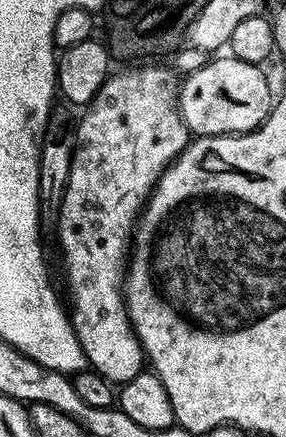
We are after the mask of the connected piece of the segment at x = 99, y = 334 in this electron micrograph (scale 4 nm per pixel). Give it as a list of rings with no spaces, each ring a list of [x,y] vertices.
[[[145,63],[142,69],[133,69],[137,67],[125,67],[122,73],[114,72],[103,83],[103,87],[94,96],[93,100],[88,105],[84,106],[85,113],[76,122],[75,128],[77,130],[77,140],[75,141],[75,151],[73,152],[73,162],[71,163],[71,179],[67,179],[67,191],[63,195],[63,203],[59,211],[59,219],[57,220],[57,227],[55,236],[57,236],[57,245],[61,248],[61,257],[65,260],[65,277],[69,280],[69,297],[73,300],[73,309],[71,305],[71,320],[73,329],[77,333],[79,343],[85,352],[86,362],[96,372],[100,373],[109,383],[124,383],[135,379],[135,375],[139,375],[147,365],[147,358],[145,349],[141,346],[141,341],[137,337],[133,325],[129,322],[129,312],[125,306],[125,295],[123,286],[125,284],[125,275],[127,266],[131,260],[131,242],[133,239],[133,230],[135,222],[141,216],[142,209],[145,208],[150,193],[157,185],[157,181],[168,169],[172,161],[176,161],[185,146],[191,140],[191,132],[188,126],[185,125],[184,119],[181,117],[180,107],[178,105],[178,88],[179,77],[172,68],[164,69],[161,65],[153,65],[157,63]]]

